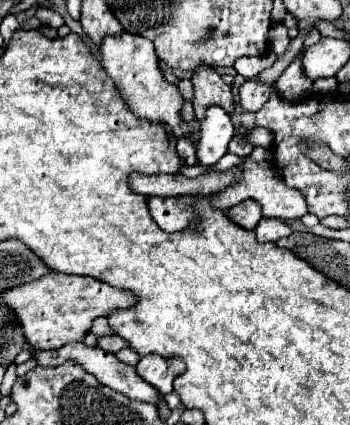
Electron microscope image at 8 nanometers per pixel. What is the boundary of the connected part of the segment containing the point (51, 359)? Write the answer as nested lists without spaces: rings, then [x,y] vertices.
[[[78,341],[78,343],[68,343],[68,345],[60,347],[60,349],[56,349],[56,351],[32,351],[32,355],[38,359],[38,365],[48,365],[48,367],[60,365],[60,363],[64,363],[64,361],[68,361],[68,359],[74,359],[74,361],[78,361],[88,373],[92,373],[102,385],[106,385],[106,387],[110,387],[110,389],[114,389],[114,391],[118,391],[118,393],[122,393],[122,395],[126,395],[126,397],[130,397],[130,399],[134,399],[134,401],[152,403],[152,405],[158,405],[158,407],[160,407],[160,399],[162,399],[160,393],[158,393],[156,389],[152,389],[152,385],[148,385],[144,379],[140,379],[140,377],[136,375],[136,371],[134,371],[132,365],[120,363],[120,361],[116,359],[116,355],[106,353],[106,351],[98,349],[98,347],[86,347],[86,345],[82,345],[82,343]]]

